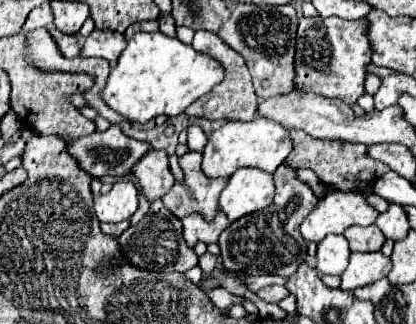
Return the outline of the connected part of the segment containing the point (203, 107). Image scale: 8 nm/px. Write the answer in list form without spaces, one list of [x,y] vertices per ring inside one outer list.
[[[199,30],[195,32],[193,44],[191,44],[197,52],[203,52],[207,56],[211,56],[213,60],[217,60],[223,68],[225,68],[225,78],[223,82],[219,82],[219,86],[211,88],[211,92],[207,92],[207,96],[201,96],[195,104],[191,104],[191,108],[187,108],[187,112],[183,112],[189,118],[207,118],[207,120],[245,120],[251,122],[257,114],[257,96],[251,84],[251,74],[245,66],[243,56],[239,56],[237,52],[233,52],[227,44],[223,44],[223,40],[207,30]]]

